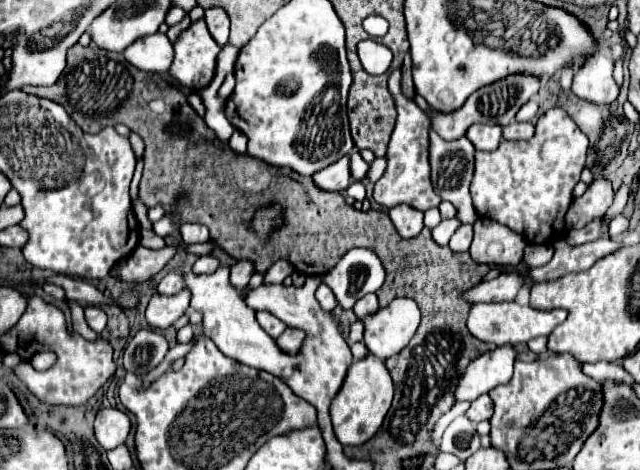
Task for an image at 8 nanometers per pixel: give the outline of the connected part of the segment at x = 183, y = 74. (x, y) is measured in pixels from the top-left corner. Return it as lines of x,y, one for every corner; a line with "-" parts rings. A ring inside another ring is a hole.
194,22
188,30
180,34
174,44
174,62
170,68
170,76
182,88
204,88
214,76
218,52
220,46
210,36
206,22

